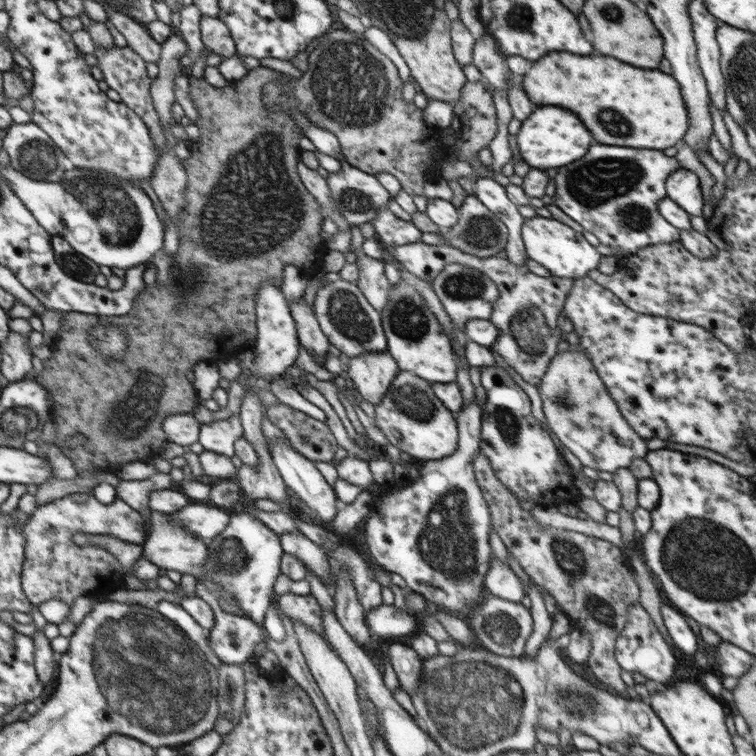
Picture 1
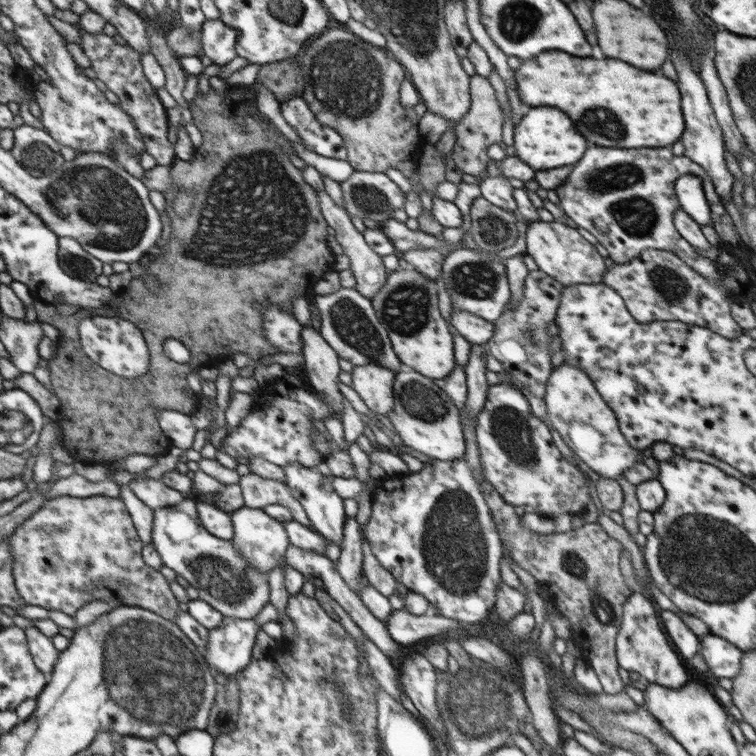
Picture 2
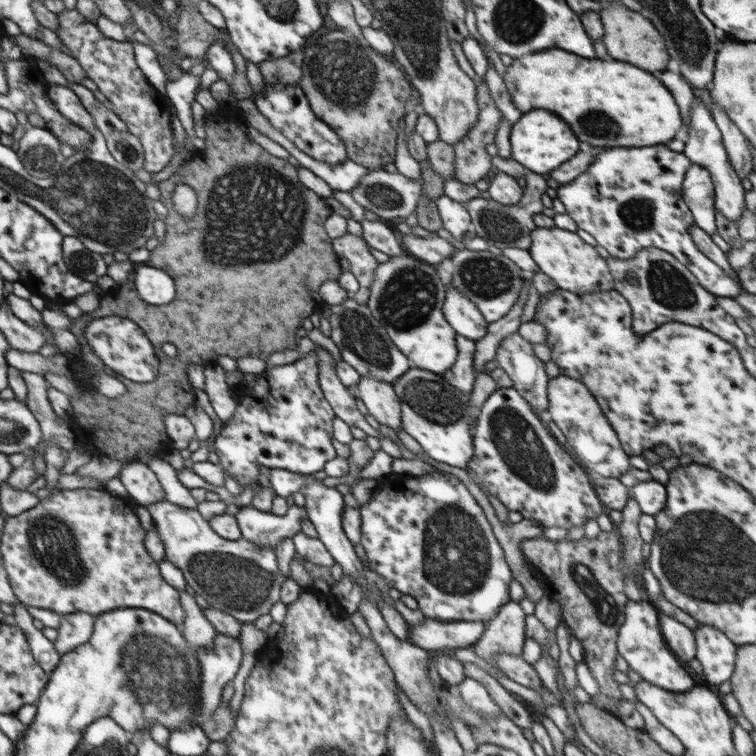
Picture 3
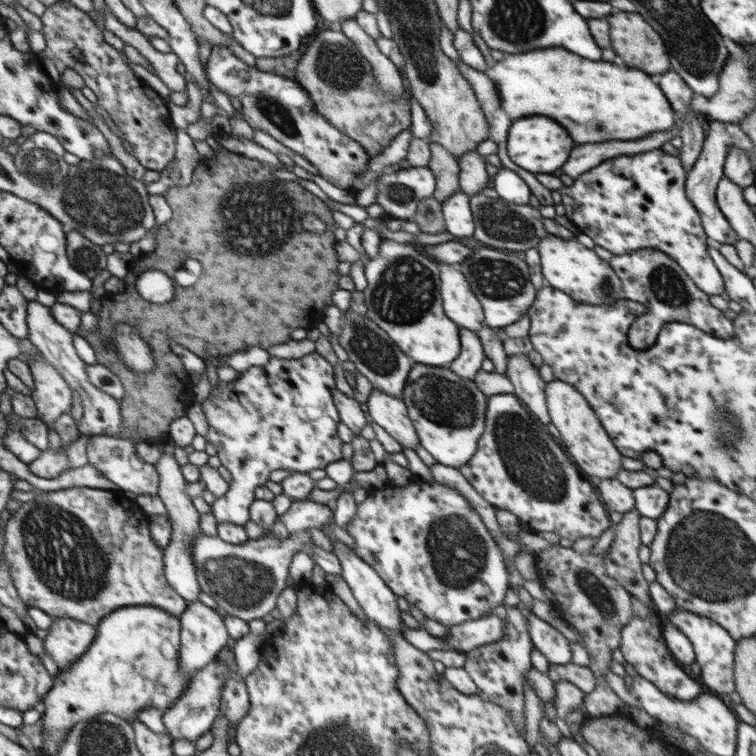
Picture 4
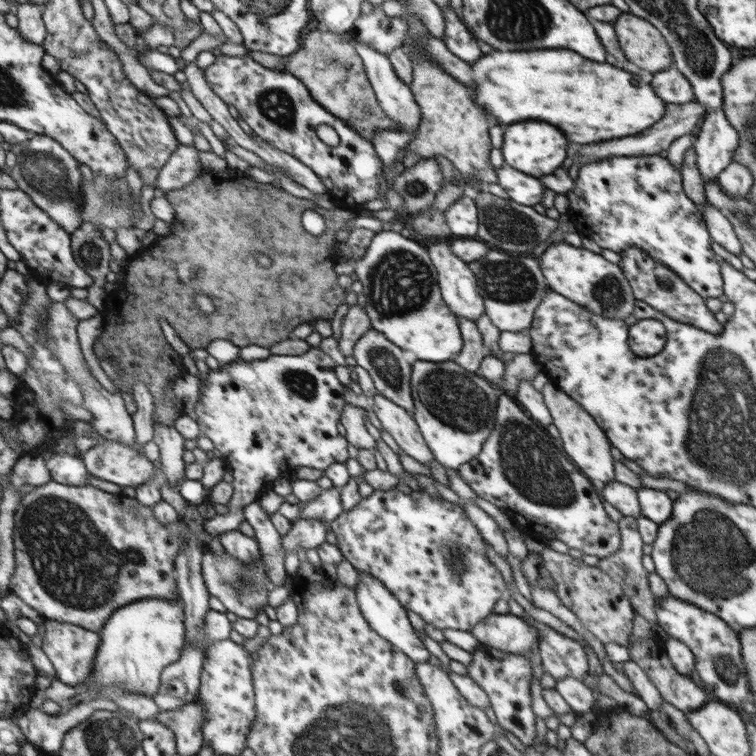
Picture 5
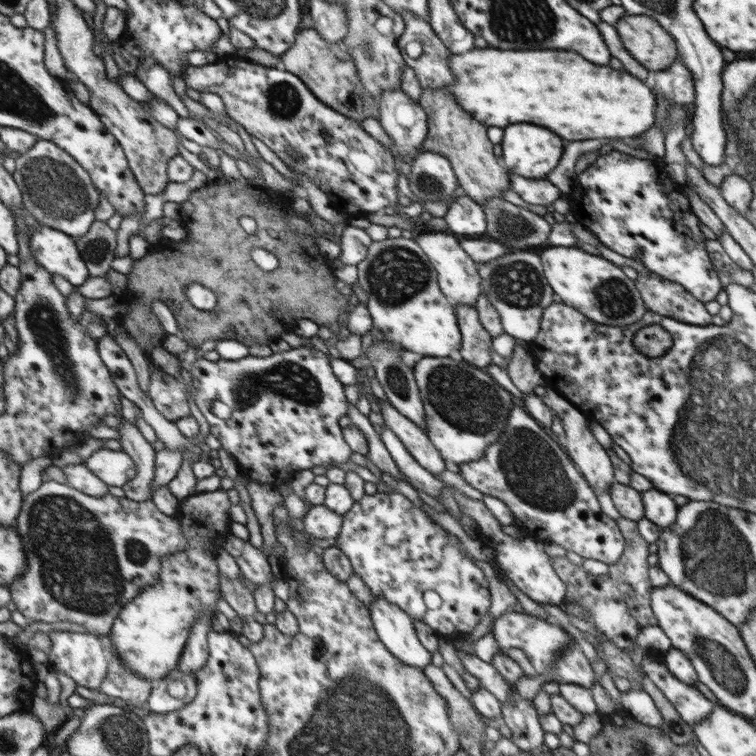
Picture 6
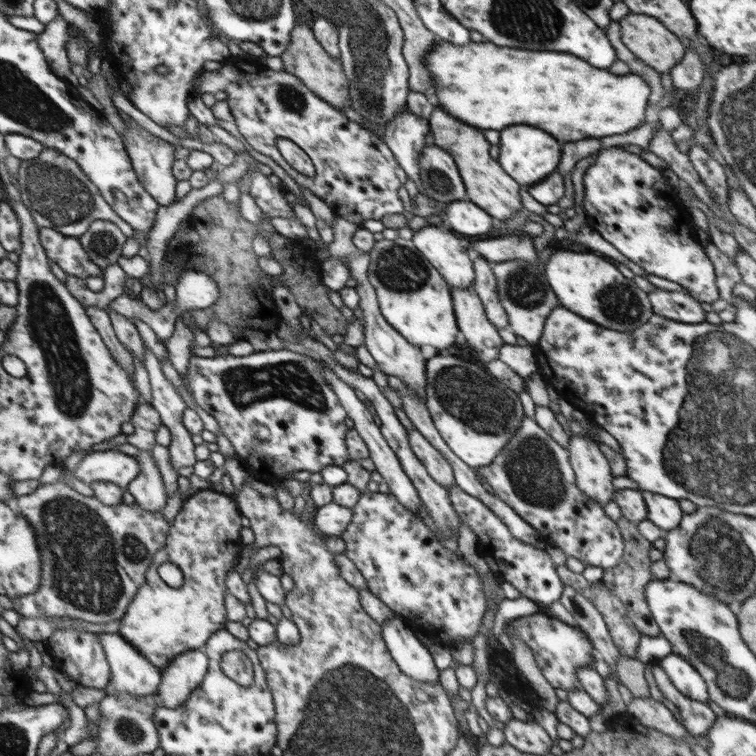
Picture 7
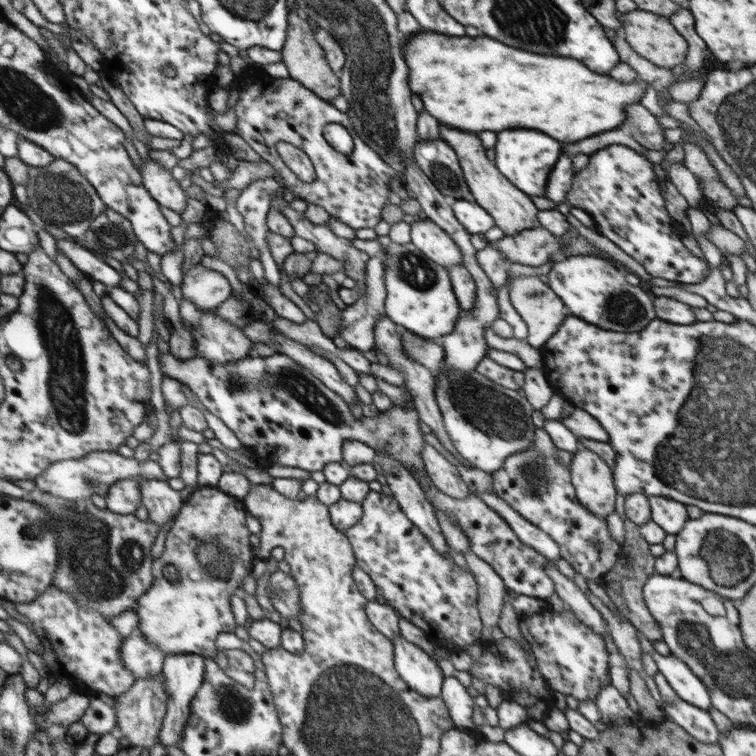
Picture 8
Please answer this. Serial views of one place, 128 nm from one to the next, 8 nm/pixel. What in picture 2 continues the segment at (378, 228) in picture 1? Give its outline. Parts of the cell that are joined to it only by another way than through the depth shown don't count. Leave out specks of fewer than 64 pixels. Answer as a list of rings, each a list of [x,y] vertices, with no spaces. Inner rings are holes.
[[[394,217],[384,221],[378,226],[390,238],[400,253],[408,250],[440,247],[434,235],[424,231],[411,230],[404,222],[398,222]]]

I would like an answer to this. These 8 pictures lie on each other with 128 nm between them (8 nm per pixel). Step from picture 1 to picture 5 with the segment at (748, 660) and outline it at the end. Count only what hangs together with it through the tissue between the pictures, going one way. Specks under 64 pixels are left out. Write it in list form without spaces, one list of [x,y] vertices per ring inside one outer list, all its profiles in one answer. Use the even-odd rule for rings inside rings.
[[[668,594],[664,599],[658,599],[656,609],[657,623],[669,638],[676,638],[686,643],[695,656],[695,669],[698,676],[702,679],[704,690],[715,700],[727,705],[739,705],[750,696],[750,688],[746,682],[746,670],[744,670],[744,662],[740,658],[740,646],[738,634],[732,631],[732,628],[723,622],[717,615],[706,613],[706,610],[697,608],[695,605],[683,602]]]

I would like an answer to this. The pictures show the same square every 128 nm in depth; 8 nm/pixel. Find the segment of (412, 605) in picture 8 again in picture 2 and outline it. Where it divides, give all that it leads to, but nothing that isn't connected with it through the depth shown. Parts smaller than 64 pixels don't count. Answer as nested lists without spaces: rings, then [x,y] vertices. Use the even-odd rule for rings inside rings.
[[[464,456],[453,461],[432,459],[423,465],[420,471],[410,472],[404,488],[375,488],[372,491],[371,515],[362,533],[380,565],[409,592],[426,598],[431,610],[438,609],[442,617],[464,624],[485,623],[493,617],[495,589],[502,582],[499,563],[504,554],[490,507]]]

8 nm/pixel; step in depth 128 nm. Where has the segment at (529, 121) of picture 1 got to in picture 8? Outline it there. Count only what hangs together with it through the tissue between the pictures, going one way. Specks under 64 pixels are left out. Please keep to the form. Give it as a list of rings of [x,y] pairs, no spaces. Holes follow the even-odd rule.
[[[502,130],[496,142],[494,164],[516,188],[528,196],[546,196],[550,171],[560,158],[562,144],[538,130]]]

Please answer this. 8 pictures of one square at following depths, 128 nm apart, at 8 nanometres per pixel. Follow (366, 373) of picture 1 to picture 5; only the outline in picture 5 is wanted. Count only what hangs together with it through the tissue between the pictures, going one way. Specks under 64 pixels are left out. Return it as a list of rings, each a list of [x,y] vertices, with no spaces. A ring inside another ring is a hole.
[[[376,393],[370,401],[383,429],[394,438],[400,450],[424,465],[430,464],[434,454],[428,448],[413,415],[380,393]]]

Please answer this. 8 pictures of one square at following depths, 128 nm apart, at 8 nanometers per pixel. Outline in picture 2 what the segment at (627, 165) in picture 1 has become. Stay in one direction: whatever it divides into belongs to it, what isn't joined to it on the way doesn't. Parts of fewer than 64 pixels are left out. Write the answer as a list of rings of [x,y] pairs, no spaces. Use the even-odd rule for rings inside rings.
[[[594,146],[588,148],[584,158],[580,158],[578,164],[574,164],[572,173],[566,181],[555,188],[560,199],[559,208],[576,225],[593,234],[602,246],[609,252],[609,257],[618,264],[627,263],[636,258],[644,249],[672,250],[685,263],[688,263],[696,273],[704,275],[708,279],[720,279],[718,274],[718,262],[700,256],[691,244],[682,238],[673,224],[673,213],[680,209],[676,196],[675,184],[678,177],[685,174],[703,176],[704,169],[692,162],[685,155],[674,156],[672,146],[650,147],[640,150],[630,148],[602,148]]]

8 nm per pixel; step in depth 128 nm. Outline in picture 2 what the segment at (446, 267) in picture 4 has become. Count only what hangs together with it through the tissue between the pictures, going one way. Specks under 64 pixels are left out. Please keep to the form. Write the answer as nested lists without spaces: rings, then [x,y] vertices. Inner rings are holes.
[[[452,310],[450,323],[458,329],[458,332],[473,345],[484,346],[494,336],[495,324],[484,318],[464,312],[464,310]]]

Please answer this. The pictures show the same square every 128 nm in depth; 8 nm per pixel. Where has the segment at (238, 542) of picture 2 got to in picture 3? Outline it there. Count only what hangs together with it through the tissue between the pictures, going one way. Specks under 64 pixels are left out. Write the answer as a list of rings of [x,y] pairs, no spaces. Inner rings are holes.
[[[291,504],[284,516],[265,513],[251,505],[243,506],[235,518],[242,538],[264,549],[274,549],[284,538],[293,538],[302,530],[302,519],[308,516],[305,506]]]

